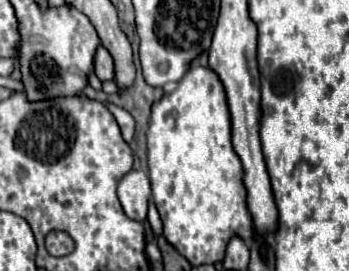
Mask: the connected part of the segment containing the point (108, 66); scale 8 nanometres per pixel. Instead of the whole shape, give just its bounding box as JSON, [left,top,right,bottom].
[95,46,115,82]

